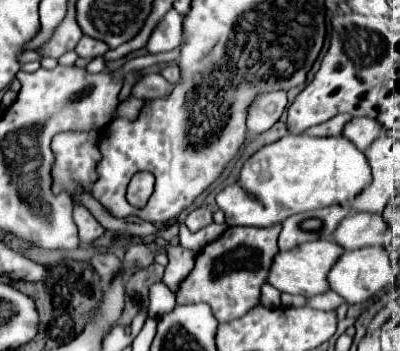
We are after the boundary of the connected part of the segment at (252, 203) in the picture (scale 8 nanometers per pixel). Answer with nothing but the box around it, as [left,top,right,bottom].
[217,136,371,228]

